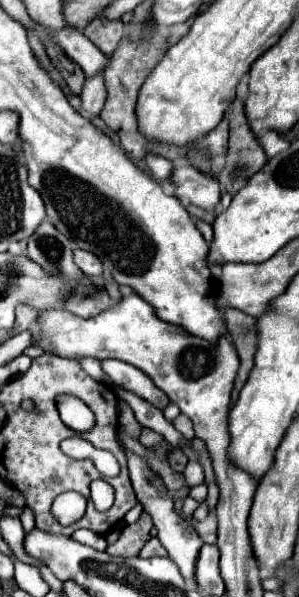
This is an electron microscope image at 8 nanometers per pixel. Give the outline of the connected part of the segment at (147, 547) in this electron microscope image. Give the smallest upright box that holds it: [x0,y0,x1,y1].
[140,540,166,558]

